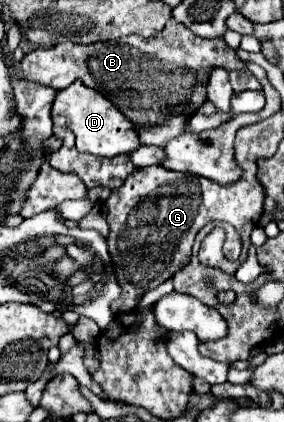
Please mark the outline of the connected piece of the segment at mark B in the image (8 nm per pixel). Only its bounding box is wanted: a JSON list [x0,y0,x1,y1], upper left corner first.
[20,18,246,148]

